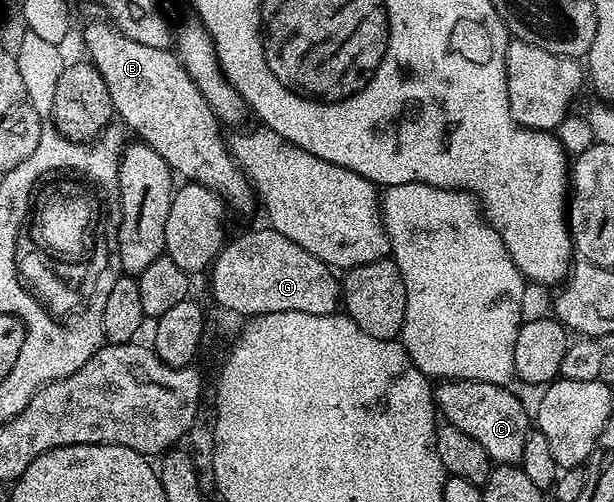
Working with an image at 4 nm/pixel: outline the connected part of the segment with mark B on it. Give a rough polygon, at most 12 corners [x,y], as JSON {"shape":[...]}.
{"shape":[[86,26],[116,119],[178,177],[255,208],[199,86],[167,48]]}

